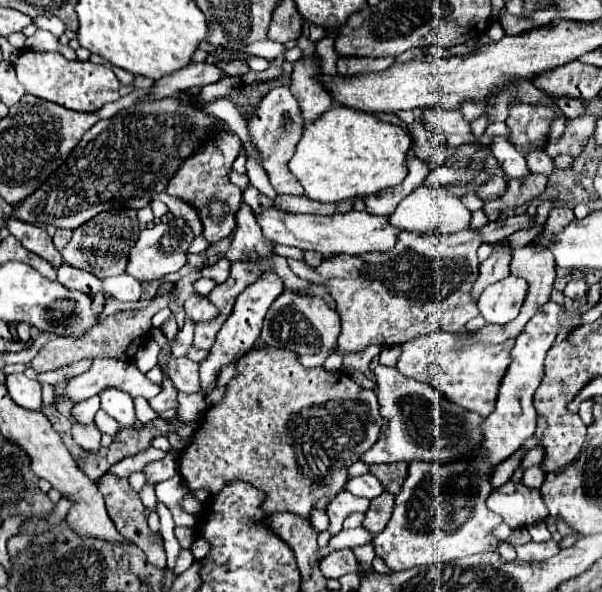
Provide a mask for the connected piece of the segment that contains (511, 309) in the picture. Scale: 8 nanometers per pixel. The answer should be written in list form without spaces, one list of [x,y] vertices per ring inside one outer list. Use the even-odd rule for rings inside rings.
[[[507,276],[491,286],[487,286],[479,300],[477,308],[487,324],[507,324],[517,318],[519,308],[527,296],[527,280],[519,276]]]

